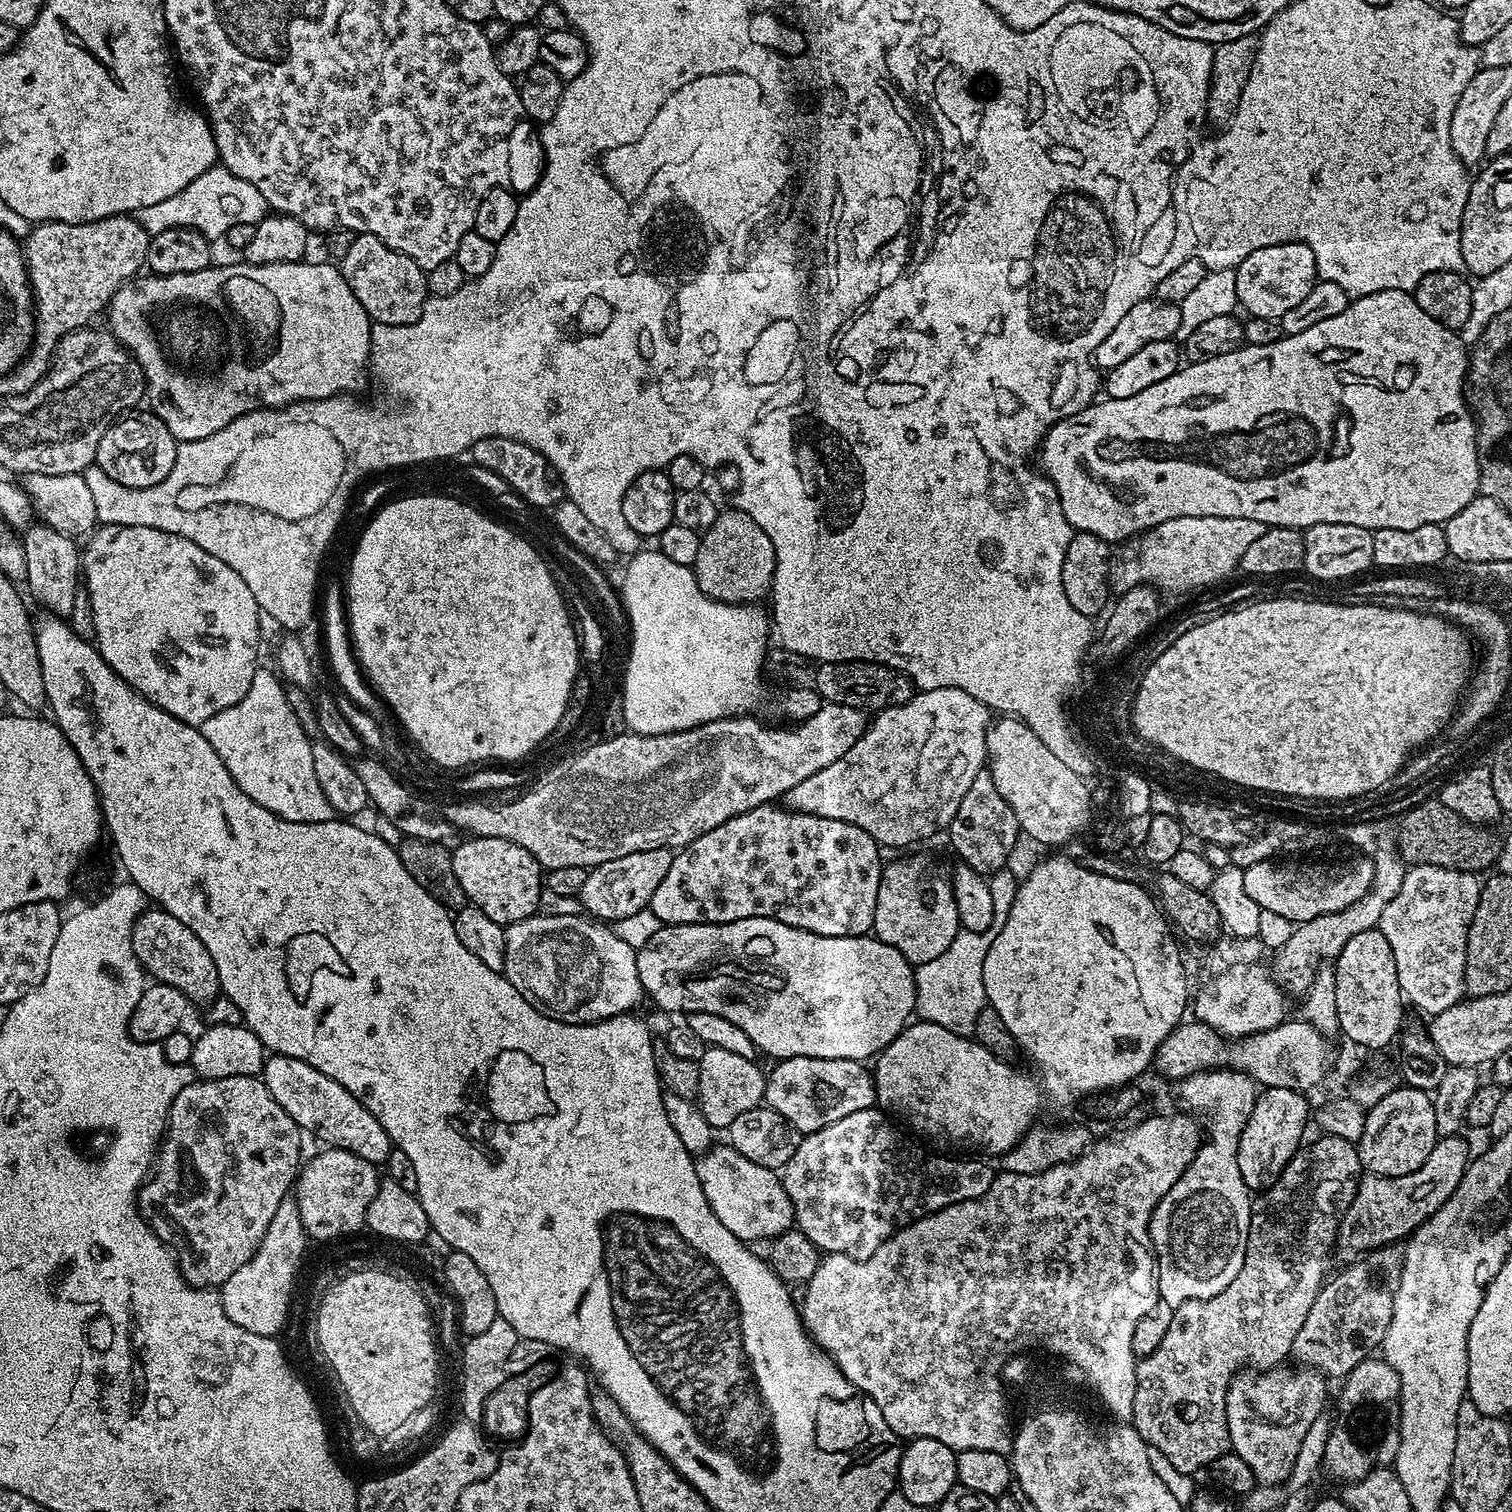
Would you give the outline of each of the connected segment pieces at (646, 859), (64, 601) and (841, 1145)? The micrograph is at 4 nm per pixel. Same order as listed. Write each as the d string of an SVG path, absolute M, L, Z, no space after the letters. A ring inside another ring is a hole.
M659 848L602 862L589 871L586 886L582 886L580 891L579 900L583 911L597 921L615 922L649 907L654 898L654 890L658 890L662 878L666 878L666 870L670 870L673 855L673 849Z
M36 522L28 533L23 533L22 539L29 575L27 587L32 587L37 602L49 608L53 617L67 618L70 610L74 610L74 598L82 584L82 552L77 541L43 522Z
M873 1106L866 1110L858 1110L858 1114L849 1114L847 1118L838 1118L838 1122L830 1122L830 1126L826 1126L817 1132L809 1132L801 1139L798 1150L794 1150L794 1158L790 1158L790 1162L785 1164L782 1169L782 1179L786 1194L790 1194L790 1202L792 1209L796 1215L794 1221L795 1227L802 1234L806 1234L806 1238L810 1238L810 1242L814 1242L814 1246L819 1248L821 1253L831 1254L833 1252L845 1252L846 1255L852 1256L855 1260L865 1260L870 1258L870 1254L874 1254L874 1250L878 1250L878 1246L882 1242L886 1242L900 1228L906 1227L914 1220L920 1220L927 1216L930 1212L937 1212L951 1204L960 1204L964 1200L973 1200L982 1194L986 1194L986 1190L990 1190L994 1179L994 1168L992 1168L980 1158L952 1158L956 1160L939 1160L936 1156L931 1156L928 1152L923 1152L915 1139L907 1140L898 1129L897 1125L879 1107Z

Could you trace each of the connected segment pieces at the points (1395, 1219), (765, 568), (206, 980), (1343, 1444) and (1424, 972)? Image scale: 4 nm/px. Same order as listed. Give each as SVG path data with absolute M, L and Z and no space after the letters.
M1463 1135L1442 1136L1437 1139L1434 1150L1430 1150L1430 1158L1418 1166L1410 1174L1401 1176L1374 1176L1364 1174L1359 1177L1356 1193L1350 1202L1350 1206L1343 1209L1338 1229L1338 1248L1348 1255L1348 1258L1356 1258L1366 1252L1373 1252L1387 1244L1403 1241L1415 1232L1416 1227L1424 1224L1441 1208L1454 1194L1458 1182L1463 1178L1464 1171L1468 1169L1470 1155L1468 1156L1468 1144L1463 1140Z
M730 508L719 511L710 527L701 533L698 553L692 569L698 588L702 590L704 596L726 604L747 604L761 601L761 597L769 593L775 565L774 546L771 545L766 532L745 511Z
M145 909L131 930L131 945L140 967L153 981L180 990L193 1005L211 1004L218 995L218 970L214 966L214 958L210 958L210 950L206 950L202 940L190 930L188 924L164 909L153 909Z
M1369 1358L1354 1366L1341 1384L1344 1385L1336 1400L1336 1416L1331 1417L1332 1429L1326 1438L1322 1468L1336 1480L1355 1482L1375 1468L1391 1465L1396 1459L1400 1441L1400 1375L1384 1359Z
M1418 864L1409 867L1402 886L1392 901L1382 910L1379 930L1390 943L1394 953L1395 969L1398 970L1400 991L1409 1005L1414 1004L1426 1016L1437 1016L1443 1010L1456 1005L1465 995L1466 938L1473 921L1480 897L1481 881L1473 872L1450 870L1449 867Z

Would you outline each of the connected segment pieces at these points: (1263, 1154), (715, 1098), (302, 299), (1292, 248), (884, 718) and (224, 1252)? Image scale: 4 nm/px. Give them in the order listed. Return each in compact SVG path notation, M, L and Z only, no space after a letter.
M1264 1088L1257 1095L1254 1110L1250 1110L1250 1118L1244 1129L1240 1131L1238 1142L1238 1170L1242 1170L1242 1182L1246 1182L1249 1190L1263 1190L1272 1187L1272 1183L1280 1177L1282 1170L1294 1158L1294 1154L1302 1147L1304 1123L1309 1123L1309 1097L1302 1092L1285 1088Z
M705 1047L703 1051L704 1053L698 1056L700 1073L695 1101L699 1104L706 1122L710 1122L714 1130L727 1130L730 1122L738 1118L738 1114L746 1114L746 1110L761 1107L766 1072L765 1069L759 1068L756 1060L747 1060L739 1054L730 1054L730 1050Z
M239 263L224 264L221 268L209 266L186 274L137 275L134 283L129 282L120 286L106 309L106 317L108 316L107 331L115 336L122 347L132 353L132 359L140 365L140 370L146 377L146 400L147 403L152 403L151 415L160 419L166 426L166 430L170 430L170 434L177 442L210 438L210 434L222 430L222 426L230 426L230 422L234 422L234 418L262 407L282 408L285 404L295 404L297 400L321 400L341 394L352 394L357 391L355 388L363 382L364 376L366 380L364 367L368 363L368 351L372 348L373 321L369 320L366 310L362 310L362 302L358 302L358 298L354 298L346 278L340 273L340 269L335 263Z
M1300 242L1262 246L1262 250L1254 250L1254 254L1247 256L1235 270L1236 281L1238 282L1239 307L1245 308L1245 313L1248 316L1270 318L1277 322L1282 318L1282 314L1286 314L1286 310L1294 310L1294 306L1300 305L1305 300L1306 294L1310 294L1310 290L1314 290L1314 286L1318 283L1314 250L1310 250L1310 246Z
M943 688L917 691L910 702L875 713L862 738L858 738L858 742L854 742L854 746L850 746L838 762L830 762L826 770L818 770L818 774L810 774L810 778L798 782L794 790L782 797L783 807L857 824L885 849L908 848L919 840L928 840L935 832L943 833L947 829L954 814L958 814L962 798L966 798L966 790L970 790L970 782L974 782L985 767L987 732L993 720L990 709L978 702L978 698L970 698L966 690Z
M254 1076L193 1079L191 1084L178 1090L178 1098L174 1098L168 1120L174 1120L174 1134L184 1142L180 1144L178 1160L182 1162L186 1158L186 1180L182 1182L182 1188L178 1186L178 1190L184 1190L184 1186L188 1186L186 1182L206 1182L202 1184L206 1198L202 1198L204 1202L188 1202L188 1192L182 1192L178 1196L182 1210L166 1216L176 1216L176 1220L186 1228L152 1228L152 1233L172 1249L185 1284L216 1290L226 1282L226 1278L230 1278L230 1274L236 1273L241 1266L246 1266L246 1262L250 1262L266 1234L266 1226L270 1226L274 1214L278 1214L278 1206L282 1206L282 1202L293 1191L302 1167L302 1130L294 1118L290 1118L290 1114L286 1114L286 1110L274 1102L263 1079Z

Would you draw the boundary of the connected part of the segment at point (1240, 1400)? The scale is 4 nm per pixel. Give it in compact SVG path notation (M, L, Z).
M1277 1366L1259 1374L1244 1370L1228 1383L1228 1442L1231 1451L1246 1462L1260 1486L1280 1486L1287 1481L1306 1430L1325 1411L1324 1403L1328 1400L1328 1388L1324 1385L1327 1383L1319 1372L1306 1367L1296 1370L1300 1372L1291 1372L1286 1367Z

